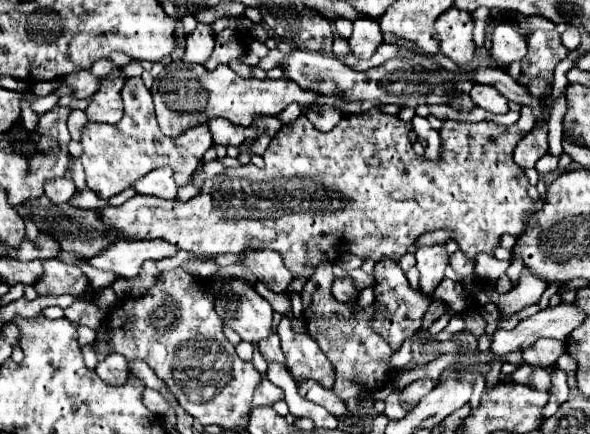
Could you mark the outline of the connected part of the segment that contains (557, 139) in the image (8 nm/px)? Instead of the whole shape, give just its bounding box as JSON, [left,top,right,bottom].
[549,90,567,155]

